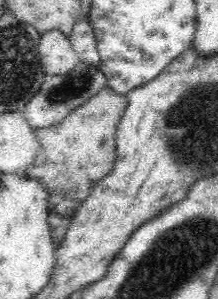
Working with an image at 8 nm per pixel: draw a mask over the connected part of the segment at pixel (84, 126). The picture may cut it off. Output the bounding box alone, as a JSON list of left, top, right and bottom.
[22,86,126,219]

